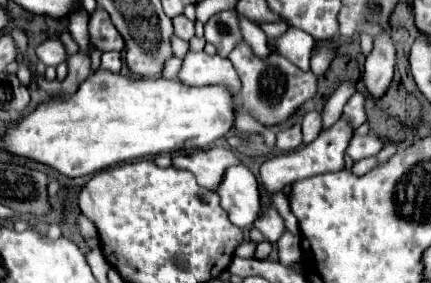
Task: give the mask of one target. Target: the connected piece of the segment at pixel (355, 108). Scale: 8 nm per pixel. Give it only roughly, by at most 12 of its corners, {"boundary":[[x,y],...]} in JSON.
{"boundary":[[356,92],[342,108],[352,128],[366,122],[364,94]]}

